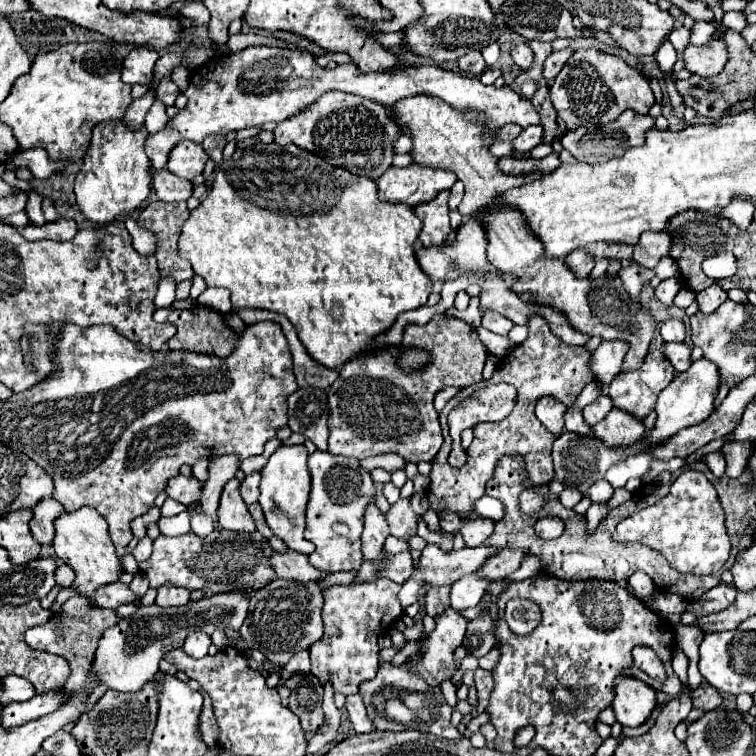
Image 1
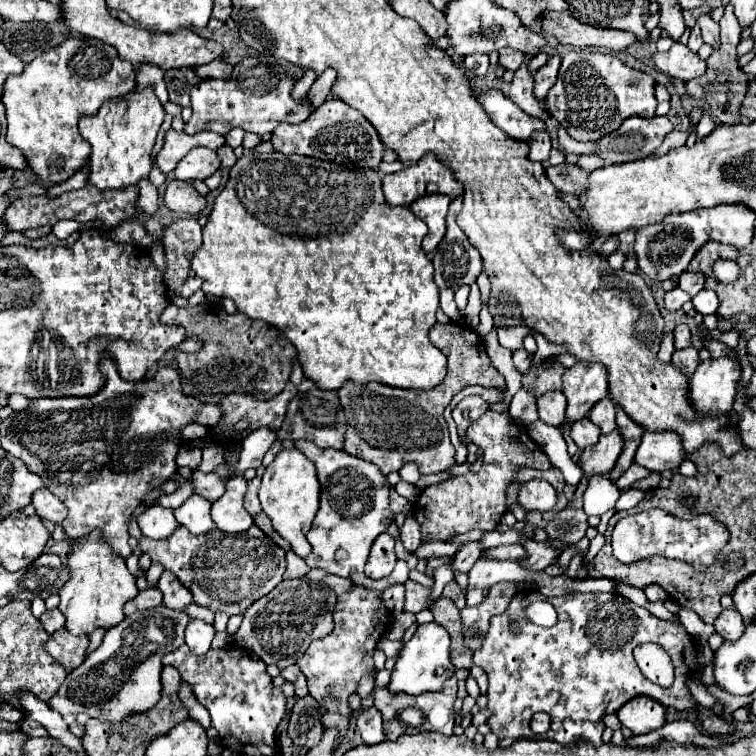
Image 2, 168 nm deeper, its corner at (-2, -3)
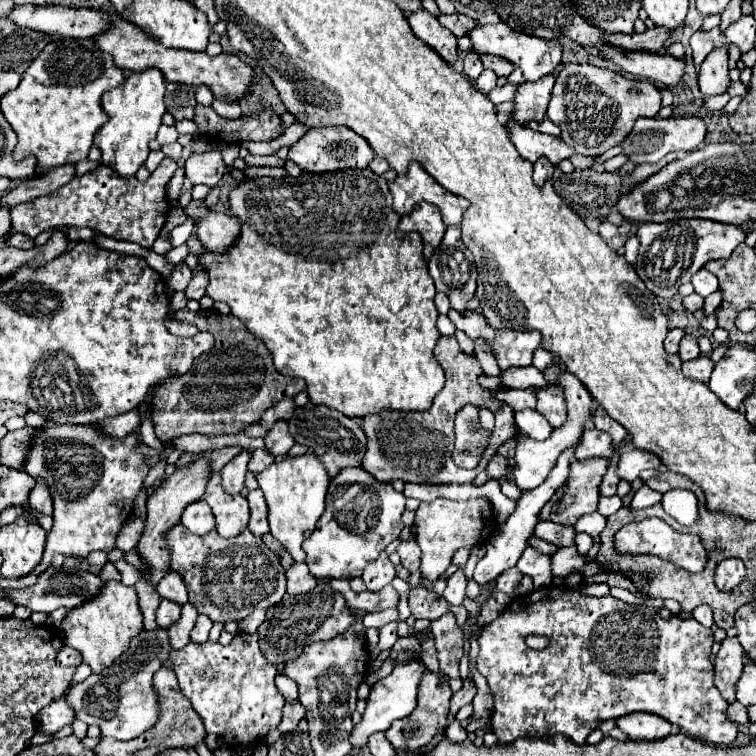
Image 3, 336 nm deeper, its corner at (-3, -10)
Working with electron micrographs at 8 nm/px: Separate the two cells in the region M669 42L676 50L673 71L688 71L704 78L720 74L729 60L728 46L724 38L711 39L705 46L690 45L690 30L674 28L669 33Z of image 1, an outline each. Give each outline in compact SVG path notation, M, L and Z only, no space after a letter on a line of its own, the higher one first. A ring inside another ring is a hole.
M685 27L674 28L669 33L668 39L676 50L676 61L673 66L673 71L685 71L683 54L687 46L690 45L690 30L687 30Z
M724 38L711 39L705 46L687 46L683 54L685 70L704 78L720 74L729 60Z

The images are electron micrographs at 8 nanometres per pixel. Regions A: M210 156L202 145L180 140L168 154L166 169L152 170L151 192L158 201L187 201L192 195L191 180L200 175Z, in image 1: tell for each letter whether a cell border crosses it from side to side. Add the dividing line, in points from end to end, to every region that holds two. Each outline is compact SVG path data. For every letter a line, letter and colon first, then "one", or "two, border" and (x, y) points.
A: two, border (166, 169), (174, 175), (190, 181)

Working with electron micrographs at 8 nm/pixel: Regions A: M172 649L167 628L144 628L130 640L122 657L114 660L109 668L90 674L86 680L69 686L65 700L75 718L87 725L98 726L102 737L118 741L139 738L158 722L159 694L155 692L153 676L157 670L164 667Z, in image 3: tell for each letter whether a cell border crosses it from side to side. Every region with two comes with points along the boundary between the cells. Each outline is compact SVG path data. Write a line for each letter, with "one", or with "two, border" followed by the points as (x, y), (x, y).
A: one

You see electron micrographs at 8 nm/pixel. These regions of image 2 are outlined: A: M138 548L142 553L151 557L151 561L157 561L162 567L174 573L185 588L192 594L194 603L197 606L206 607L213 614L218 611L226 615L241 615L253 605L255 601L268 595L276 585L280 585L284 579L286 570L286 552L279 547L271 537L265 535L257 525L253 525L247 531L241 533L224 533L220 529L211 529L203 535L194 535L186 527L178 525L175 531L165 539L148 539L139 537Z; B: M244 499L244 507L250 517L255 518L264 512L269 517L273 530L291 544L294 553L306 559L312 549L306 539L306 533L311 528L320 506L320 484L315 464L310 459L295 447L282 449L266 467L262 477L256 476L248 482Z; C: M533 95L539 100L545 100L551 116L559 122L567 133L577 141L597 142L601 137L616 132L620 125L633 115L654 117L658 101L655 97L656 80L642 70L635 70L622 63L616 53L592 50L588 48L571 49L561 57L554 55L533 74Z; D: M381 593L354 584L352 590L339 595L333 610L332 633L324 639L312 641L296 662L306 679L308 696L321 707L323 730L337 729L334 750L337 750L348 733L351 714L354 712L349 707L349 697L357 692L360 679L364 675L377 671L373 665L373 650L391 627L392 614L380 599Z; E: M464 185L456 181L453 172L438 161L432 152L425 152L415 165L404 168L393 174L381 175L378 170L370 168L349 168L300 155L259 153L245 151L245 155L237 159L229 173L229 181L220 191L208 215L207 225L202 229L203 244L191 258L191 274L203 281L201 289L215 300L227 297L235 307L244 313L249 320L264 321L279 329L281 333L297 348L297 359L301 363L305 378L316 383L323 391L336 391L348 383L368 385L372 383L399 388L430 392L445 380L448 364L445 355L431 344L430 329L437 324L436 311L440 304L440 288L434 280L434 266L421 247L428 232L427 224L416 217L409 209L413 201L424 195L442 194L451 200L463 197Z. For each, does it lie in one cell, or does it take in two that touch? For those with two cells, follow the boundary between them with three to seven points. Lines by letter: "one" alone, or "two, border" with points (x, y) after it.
A: one
B: two, border (260, 477), (257, 496), (263, 511)
C: two, border (561, 57), (557, 76), (544, 99)
D: one
E: two, border (382, 175), (381, 190), (386, 202), (392, 205), (408, 206)

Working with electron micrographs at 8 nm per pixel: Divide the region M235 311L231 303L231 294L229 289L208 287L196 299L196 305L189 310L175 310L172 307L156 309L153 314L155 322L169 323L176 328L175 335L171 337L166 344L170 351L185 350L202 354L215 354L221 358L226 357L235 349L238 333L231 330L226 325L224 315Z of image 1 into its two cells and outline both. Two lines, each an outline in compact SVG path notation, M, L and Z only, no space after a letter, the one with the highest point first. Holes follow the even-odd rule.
M208 287L196 299L196 305L206 307L210 310L216 310L220 314L226 314L235 311L231 303L231 294L229 289Z
M194 305L189 310L175 310L172 307L166 307L156 309L153 318L155 322L169 323L176 328L175 335L166 342L170 351L185 350L202 354L215 354L215 356L223 358L235 349L239 334L228 328L224 314L220 314L216 310L199 305Z

